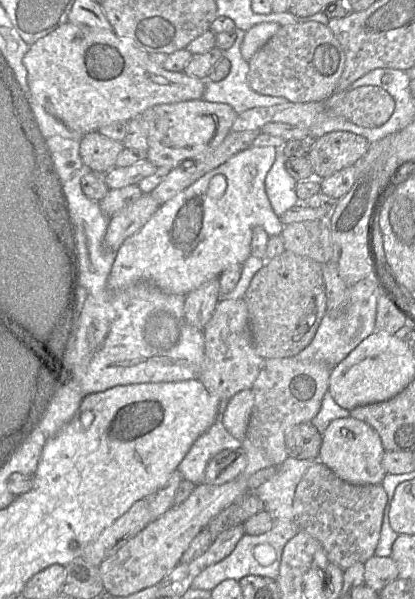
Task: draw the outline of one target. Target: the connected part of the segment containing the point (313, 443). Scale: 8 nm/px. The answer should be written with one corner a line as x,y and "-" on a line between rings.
309,421
290,427
285,433
288,456
305,460
319,457
323,437

